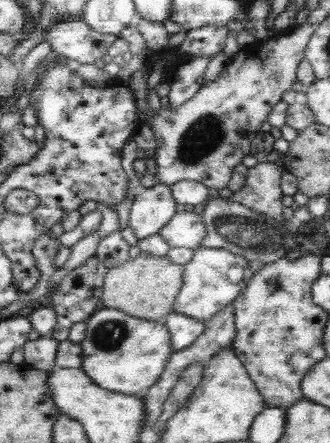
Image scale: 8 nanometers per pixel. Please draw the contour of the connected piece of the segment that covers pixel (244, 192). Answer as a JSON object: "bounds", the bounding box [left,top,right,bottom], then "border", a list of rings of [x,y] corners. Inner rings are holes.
{"bounds":[232,155,285,224],"border":[[[282,155],[276,163],[258,162],[248,169],[244,184],[233,191],[232,200],[284,224],[282,179],[285,170]]]}

